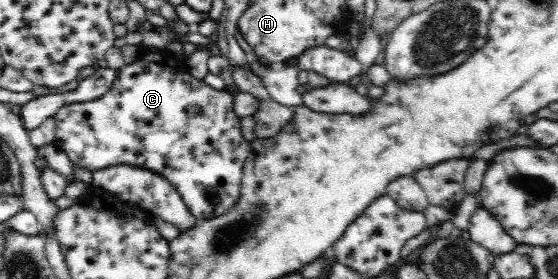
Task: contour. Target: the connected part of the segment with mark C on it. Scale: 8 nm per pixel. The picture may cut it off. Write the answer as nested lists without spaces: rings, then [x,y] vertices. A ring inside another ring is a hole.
[[[167,51],[145,55],[131,65],[121,67],[107,93],[91,101],[64,105],[53,116],[56,137],[53,143],[68,155],[72,163],[89,171],[121,163],[150,169],[176,187],[199,222],[227,213],[239,199],[243,163],[251,151],[251,144],[241,133],[240,117],[233,109],[233,95],[183,73],[177,59]]]

